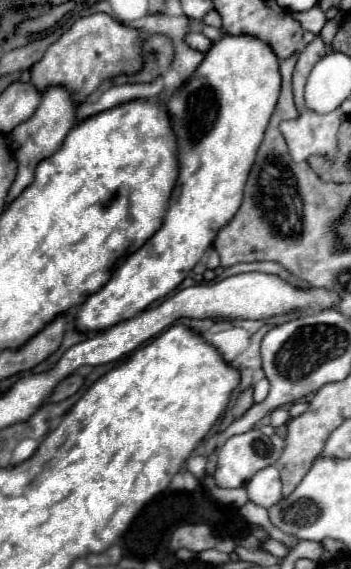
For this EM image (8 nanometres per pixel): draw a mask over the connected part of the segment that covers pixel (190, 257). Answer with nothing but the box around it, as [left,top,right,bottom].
[75,33,281,333]

